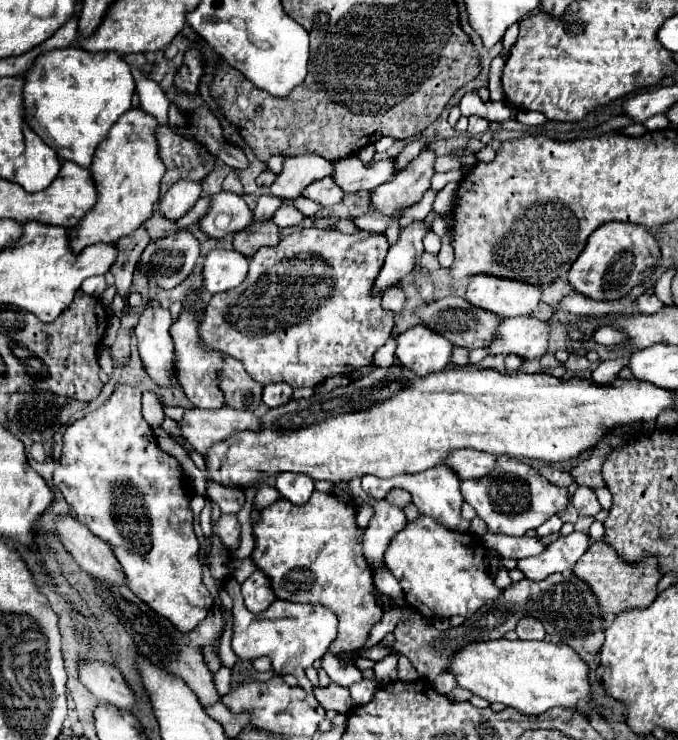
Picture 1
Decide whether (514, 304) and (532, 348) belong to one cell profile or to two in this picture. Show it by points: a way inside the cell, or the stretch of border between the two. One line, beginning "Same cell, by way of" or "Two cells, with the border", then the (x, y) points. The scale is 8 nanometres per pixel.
Two cells, with the border (500, 320), (509, 319), (509, 317), (528, 317), (532, 315)

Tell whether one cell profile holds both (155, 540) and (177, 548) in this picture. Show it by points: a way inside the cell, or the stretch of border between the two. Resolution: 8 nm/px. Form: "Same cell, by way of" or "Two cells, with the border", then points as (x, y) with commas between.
Same cell, by way of (166, 545)

